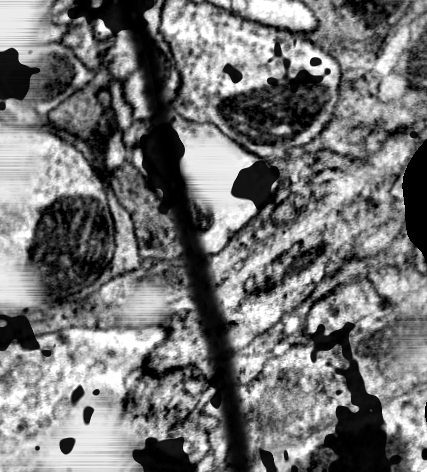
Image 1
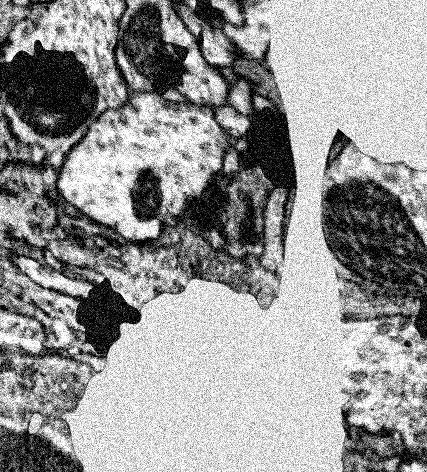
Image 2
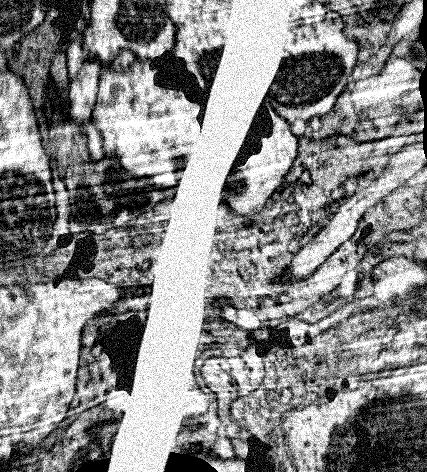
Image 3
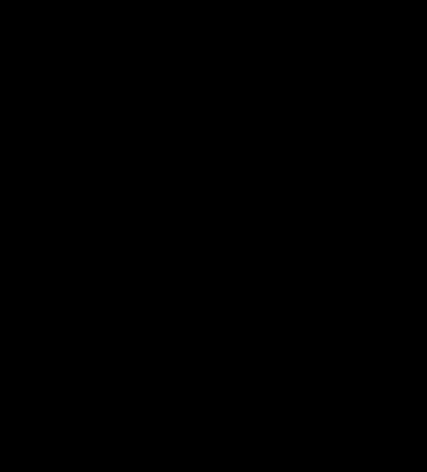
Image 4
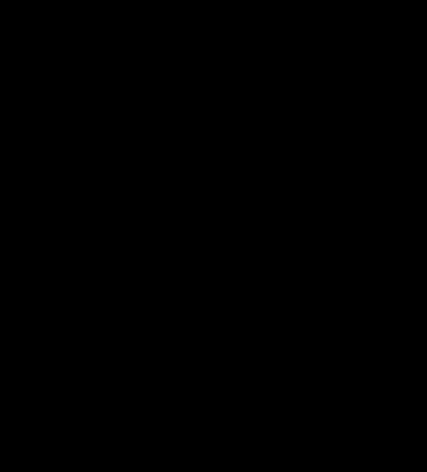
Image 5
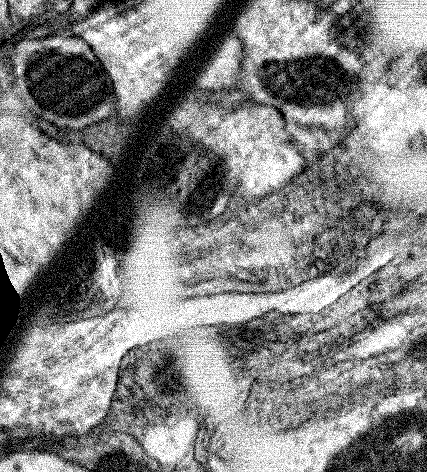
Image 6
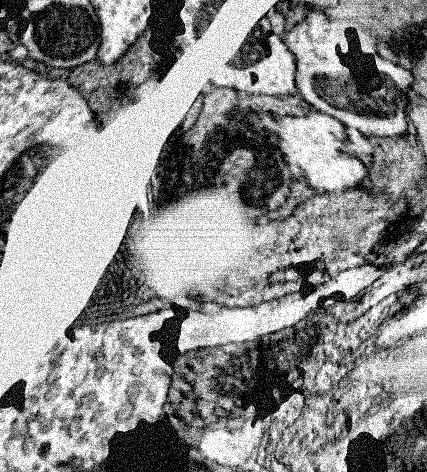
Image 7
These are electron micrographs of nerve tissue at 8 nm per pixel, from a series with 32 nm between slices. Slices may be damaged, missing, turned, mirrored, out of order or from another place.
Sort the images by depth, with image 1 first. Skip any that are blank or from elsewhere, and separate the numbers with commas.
1, 2, 3, 6, 7

